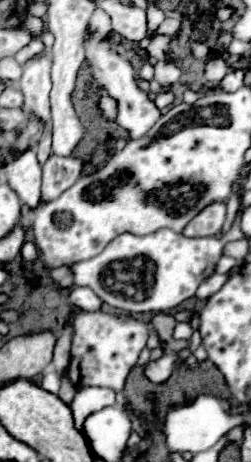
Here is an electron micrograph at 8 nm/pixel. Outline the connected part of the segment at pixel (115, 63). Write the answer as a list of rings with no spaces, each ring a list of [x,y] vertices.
[[[86,32],[86,40],[84,40],[84,46],[86,46],[86,58],[92,66],[92,76],[94,80],[108,92],[110,98],[116,100],[118,104],[118,114],[116,114],[116,122],[118,126],[122,126],[124,130],[128,130],[130,138],[142,138],[152,126],[154,122],[162,116],[158,106],[150,100],[148,92],[142,90],[134,78],[134,68],[130,66],[130,62],[126,62],[124,58],[120,58],[112,48],[110,44],[104,40],[104,38],[88,38],[88,32]]]

